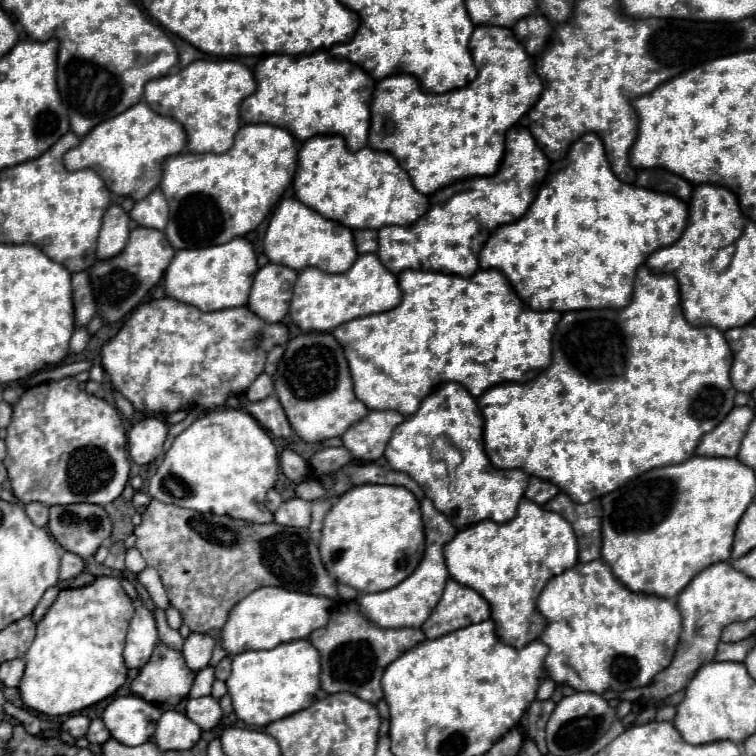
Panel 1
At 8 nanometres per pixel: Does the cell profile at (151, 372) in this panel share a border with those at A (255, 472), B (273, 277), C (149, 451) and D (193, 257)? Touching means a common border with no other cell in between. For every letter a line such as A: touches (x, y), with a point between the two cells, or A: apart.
A: touches (215, 407)
B: touches (260, 318)
C: touches (154, 415)
D: touches (199, 308)

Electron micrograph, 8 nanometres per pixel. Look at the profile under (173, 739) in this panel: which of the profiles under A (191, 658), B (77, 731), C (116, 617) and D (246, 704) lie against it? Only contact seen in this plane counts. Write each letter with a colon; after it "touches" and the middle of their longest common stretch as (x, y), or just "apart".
A: apart
B: apart
C: apart
D: apart

